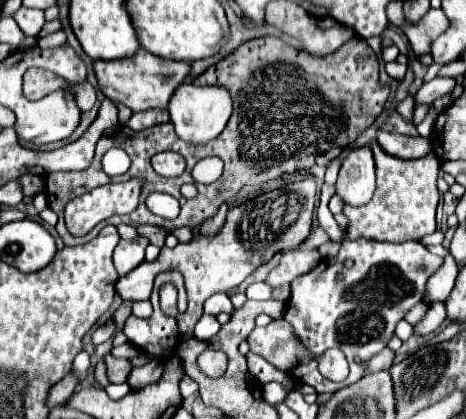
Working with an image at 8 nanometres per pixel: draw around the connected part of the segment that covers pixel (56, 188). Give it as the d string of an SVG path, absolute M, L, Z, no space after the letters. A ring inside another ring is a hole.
M262 36L240 44L234 52L230 52L226 58L222 58L218 64L210 66L198 76L208 78L208 82L228 86L232 92L238 92L238 96L234 96L234 112L230 122L212 142L204 146L188 146L188 142L176 138L172 122L158 124L140 132L122 126L112 136L98 140L94 162L84 172L52 172L46 176L46 198L48 206L58 214L56 230L60 238L66 246L84 244L95 238L108 224L107 221L102 221L92 229L92 235L76 238L64 228L64 206L72 198L112 180L104 174L100 164L102 156L112 146L122 146L132 158L132 168L126 176L144 178L138 210L114 222L124 222L134 228L140 224L154 224L174 230L180 226L194 228L202 224L206 218L214 216L218 206L228 202L244 184L266 182L266 170L276 162L284 162L296 154L298 164L314 164L314 156L318 152L326 152L332 146L346 146L348 142L354 142L360 132L374 124L388 98L388 88L380 86L380 65L377 58L374 50L362 38L352 38L328 56L312 56L306 50L296 50L276 36ZM364 104L370 104L370 112L360 112ZM166 150L174 150L186 156L186 170L182 176L164 178L152 170L150 158ZM206 156L222 156L224 174L214 184L196 184L198 196L194 200L184 200L180 194L180 186L186 182L194 182L190 172L194 164ZM150 192L174 192L174 198L180 202L180 216L174 220L154 216L144 204Z

